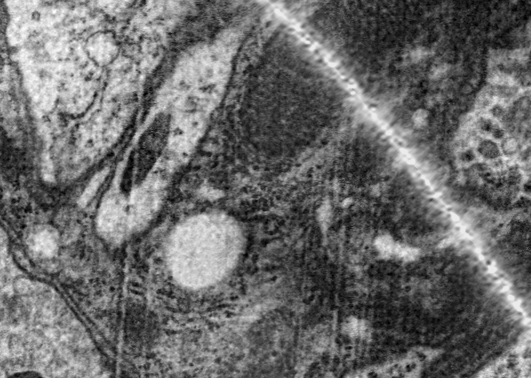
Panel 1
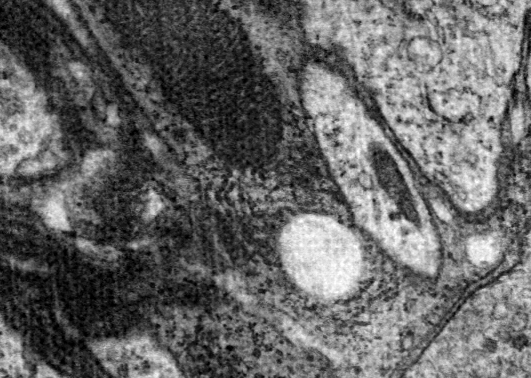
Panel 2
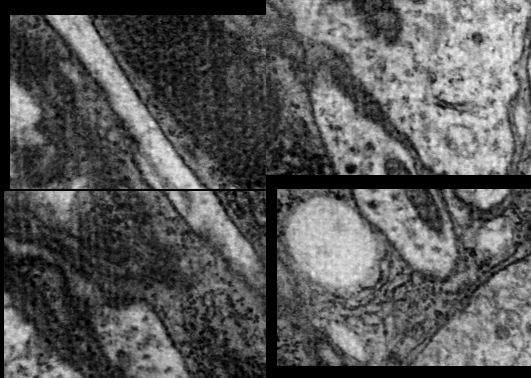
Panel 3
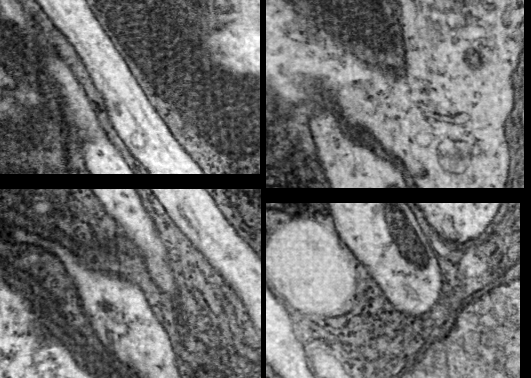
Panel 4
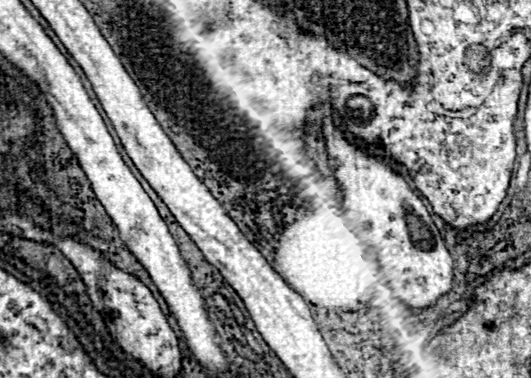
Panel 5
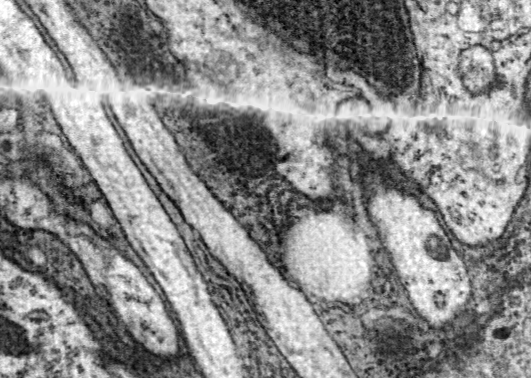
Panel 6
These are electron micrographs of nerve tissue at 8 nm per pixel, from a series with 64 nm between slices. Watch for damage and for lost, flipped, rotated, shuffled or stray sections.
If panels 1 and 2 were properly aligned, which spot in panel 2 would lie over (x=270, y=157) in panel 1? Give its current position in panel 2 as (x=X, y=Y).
(x=255, y=163)

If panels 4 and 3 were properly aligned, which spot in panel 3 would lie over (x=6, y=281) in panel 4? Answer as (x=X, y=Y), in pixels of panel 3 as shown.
(x=15, y=282)

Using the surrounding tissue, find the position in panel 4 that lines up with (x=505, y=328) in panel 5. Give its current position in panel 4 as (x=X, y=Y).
(x=499, y=348)

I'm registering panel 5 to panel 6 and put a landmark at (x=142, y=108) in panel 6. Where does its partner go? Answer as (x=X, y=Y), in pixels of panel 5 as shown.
(x=138, y=115)

